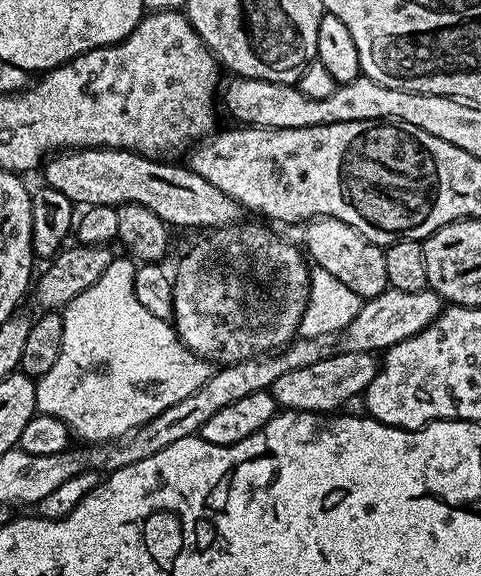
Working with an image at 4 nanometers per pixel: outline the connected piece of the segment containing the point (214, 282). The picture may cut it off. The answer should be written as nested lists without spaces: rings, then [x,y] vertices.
[[[245,221],[243,224],[235,226],[225,226],[222,230],[201,233],[200,239],[185,252],[180,258],[180,263],[176,266],[176,274],[172,278],[172,317],[176,335],[188,350],[193,350],[199,358],[205,360],[217,360],[224,358],[225,363],[245,362],[248,358],[259,358],[267,356],[273,352],[279,352],[297,337],[300,321],[306,312],[308,303],[308,275],[310,273],[309,263],[302,253],[299,245],[291,246],[284,238],[279,238],[272,230],[267,230],[264,226],[255,226],[254,223]]]

